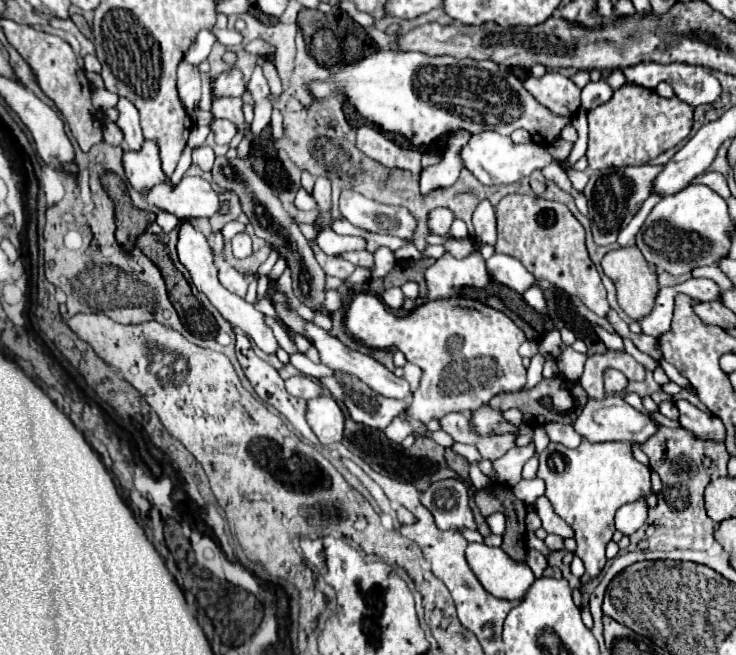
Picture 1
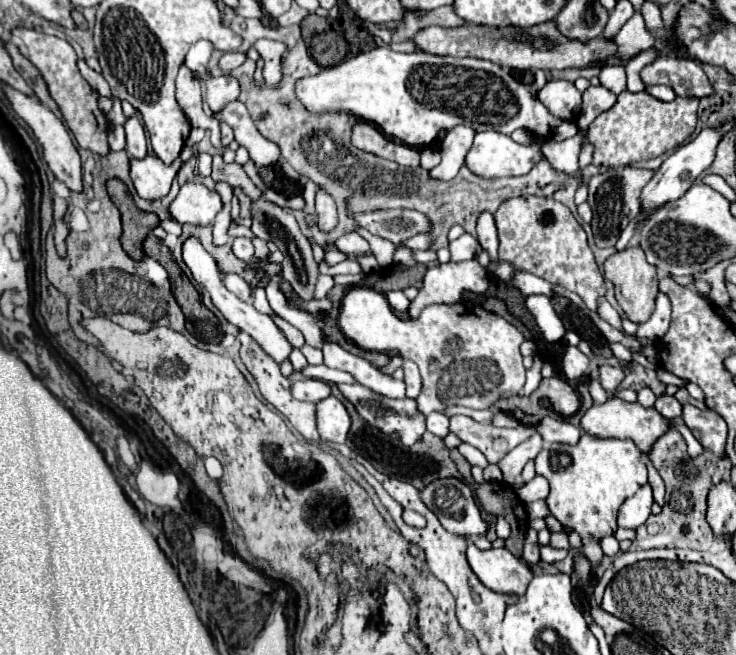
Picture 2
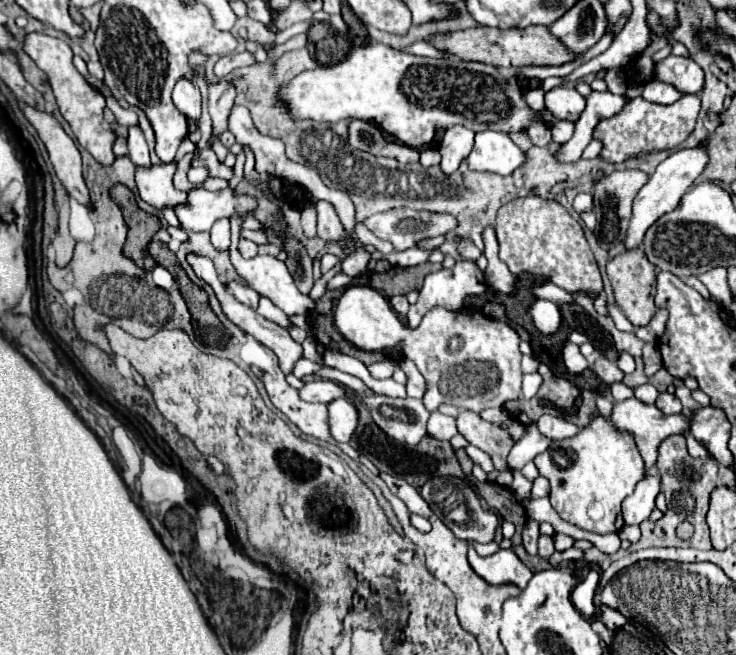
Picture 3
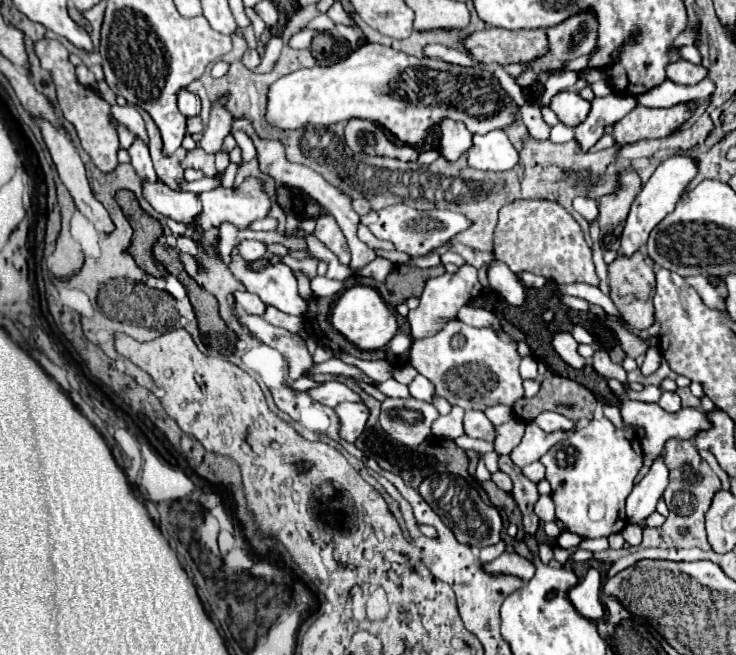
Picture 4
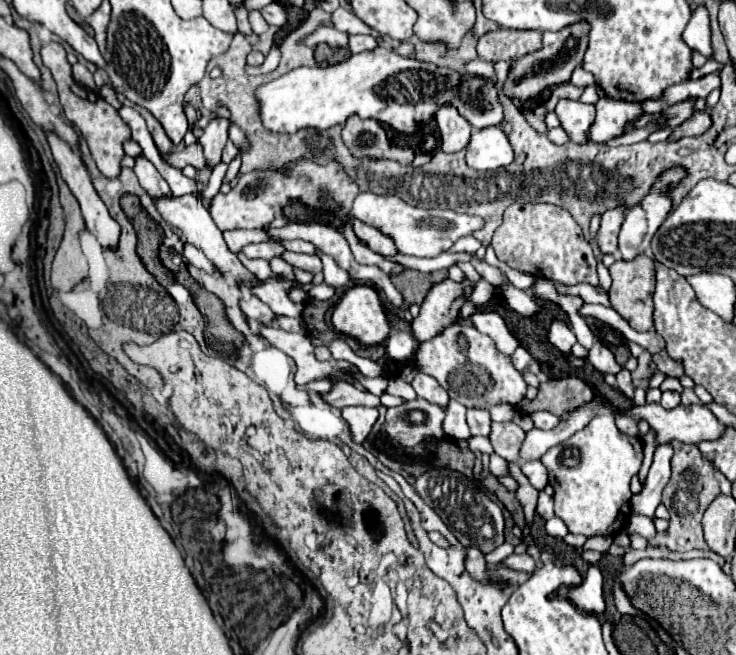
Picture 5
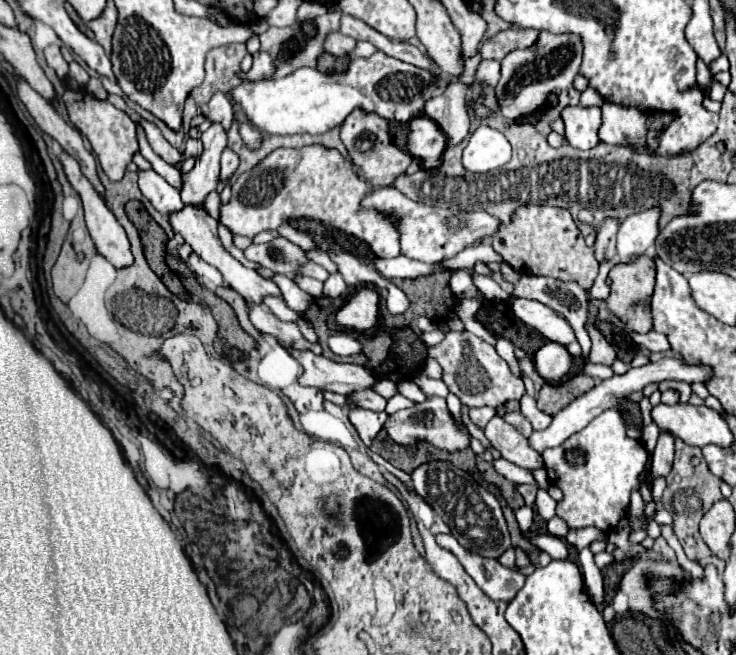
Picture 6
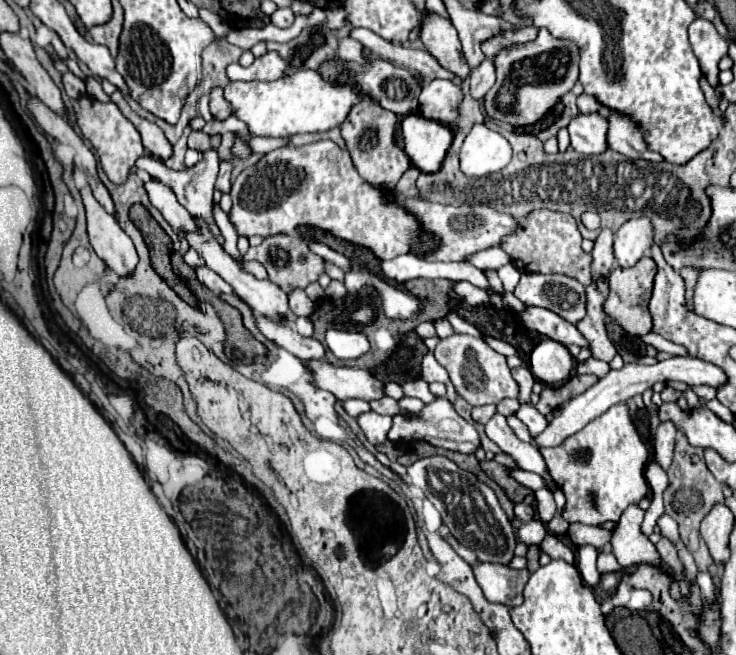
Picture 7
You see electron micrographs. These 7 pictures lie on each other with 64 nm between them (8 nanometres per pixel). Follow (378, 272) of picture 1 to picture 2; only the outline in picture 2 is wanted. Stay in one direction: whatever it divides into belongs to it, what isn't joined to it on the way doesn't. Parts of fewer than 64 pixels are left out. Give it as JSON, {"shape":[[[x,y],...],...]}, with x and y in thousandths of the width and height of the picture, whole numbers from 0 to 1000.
{"shape":[[[485,347],[482,353],[492,360],[495,366],[503,369],[505,385],[514,388],[514,403],[516,403],[516,409],[527,409],[527,406],[533,403],[533,388],[535,388],[538,376],[535,376],[530,366],[522,366],[522,363],[514,363],[514,360],[503,357],[497,348]]]}

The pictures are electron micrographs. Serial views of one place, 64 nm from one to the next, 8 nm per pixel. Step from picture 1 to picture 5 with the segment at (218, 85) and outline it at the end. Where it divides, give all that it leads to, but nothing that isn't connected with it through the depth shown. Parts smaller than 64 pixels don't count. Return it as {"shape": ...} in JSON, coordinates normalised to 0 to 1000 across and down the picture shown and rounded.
{"shape":[[[293,180],[288,183],[280,195],[277,205],[269,214],[277,226],[277,241],[280,241],[280,256],[277,260],[266,260],[264,278],[272,281],[283,281],[283,272],[291,260],[291,253],[299,247],[299,235],[310,217],[310,183],[304,180]]]}

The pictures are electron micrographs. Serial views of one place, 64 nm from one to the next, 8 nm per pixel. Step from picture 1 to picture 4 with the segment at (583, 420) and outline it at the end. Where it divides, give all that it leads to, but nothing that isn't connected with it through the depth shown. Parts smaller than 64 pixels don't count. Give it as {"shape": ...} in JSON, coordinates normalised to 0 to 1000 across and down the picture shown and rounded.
{"shape":[[[848,611],[845,620],[842,620],[842,629],[845,629],[845,638],[853,650],[859,653],[875,653],[878,656],[878,666],[872,669],[872,687],[875,687],[875,715],[867,721],[861,733],[861,740],[867,739],[883,708],[889,705],[891,696],[897,696],[897,690],[902,687],[902,678],[910,672],[910,669],[924,669],[924,672],[943,672],[951,660],[959,660],[962,653],[967,653],[967,644],[962,641],[962,632],[957,626],[948,626],[948,623],[924,623],[921,629],[902,629],[894,617],[878,617],[878,614],[867,614],[867,611]]]}

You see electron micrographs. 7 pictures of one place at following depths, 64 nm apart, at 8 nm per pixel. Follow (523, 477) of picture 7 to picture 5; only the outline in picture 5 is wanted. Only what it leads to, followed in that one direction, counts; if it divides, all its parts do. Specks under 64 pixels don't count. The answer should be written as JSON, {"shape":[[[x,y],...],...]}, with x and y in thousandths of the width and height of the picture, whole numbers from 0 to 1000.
{"shape":[[[666,693],[666,721],[671,727],[690,727],[690,705],[685,699],[679,699],[677,693]]]}

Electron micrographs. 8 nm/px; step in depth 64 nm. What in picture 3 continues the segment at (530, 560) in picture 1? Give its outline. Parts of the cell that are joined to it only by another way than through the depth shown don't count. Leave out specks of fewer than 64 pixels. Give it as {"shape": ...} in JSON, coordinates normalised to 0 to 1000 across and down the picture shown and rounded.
{"shape":[[[717,794],[715,803],[712,803],[712,812],[709,812],[712,837],[715,837],[715,843],[717,843],[720,849],[728,849],[728,846],[731,846],[731,834],[728,834],[728,831],[731,831],[731,818],[734,818],[731,803],[734,803],[734,797]]]}

